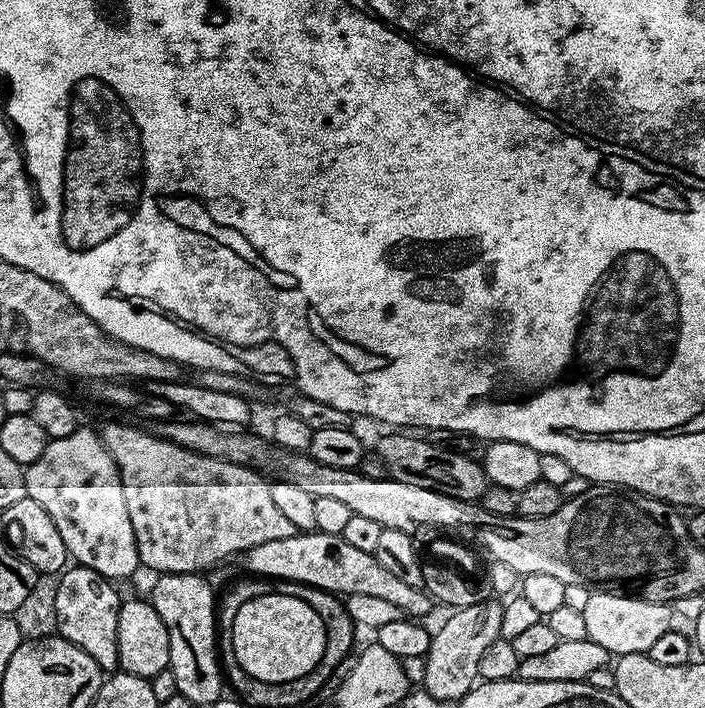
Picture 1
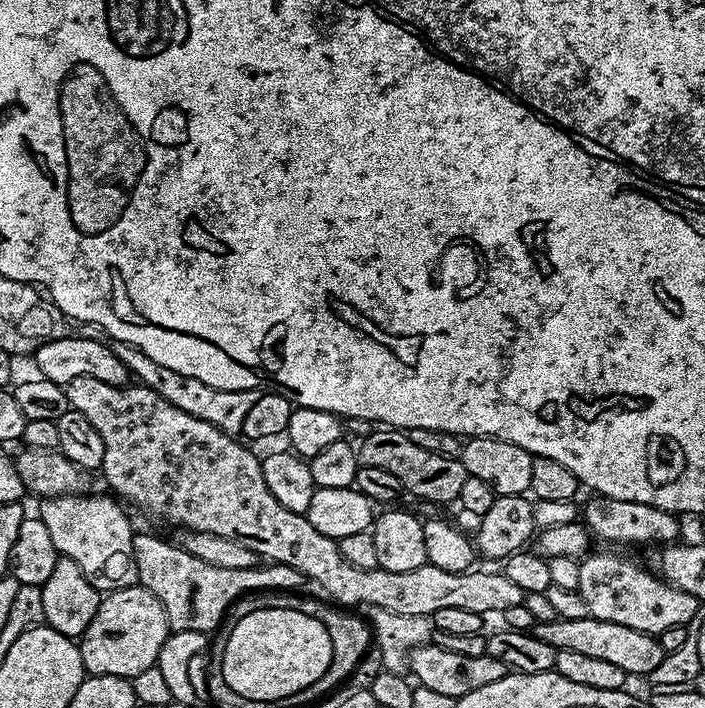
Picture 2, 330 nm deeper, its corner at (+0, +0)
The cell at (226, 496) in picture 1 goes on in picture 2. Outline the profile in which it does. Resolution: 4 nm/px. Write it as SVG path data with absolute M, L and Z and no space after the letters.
M74 378L74 382L63 385L63 389L69 409L83 414L90 426L94 426L94 430L98 430L98 435L102 437L102 475L105 482L113 488L111 491L121 501L129 500L130 503L137 504L142 511L149 512L168 524L181 524L181 529L189 532L234 538L234 542L242 542L242 546L254 550L265 561L285 564L301 577L309 576L325 592L323 595L337 605L373 604L394 614L431 618L434 610L447 610L450 606L457 610L474 610L481 614L503 614L510 606L524 603L526 594L522 586L510 582L510 578L506 578L500 570L450 572L438 570L438 566L426 563L418 566L418 570L391 572L379 566L359 568L346 562L337 541L331 540L326 534L318 534L318 530L310 526L307 515L286 510L286 506L282 506L282 502L278 502L274 494L270 494L270 486L266 486L266 478L262 478L261 457L255 456L248 449L251 447L247 443L241 442L235 436L228 436L218 430L218 426L210 426L210 422L202 422L202 418L194 418L194 414L186 414L186 410L178 410L178 406L170 406L170 402L162 398L162 394L144 387L139 382L110 386L110 382L98 382L98 378Z

